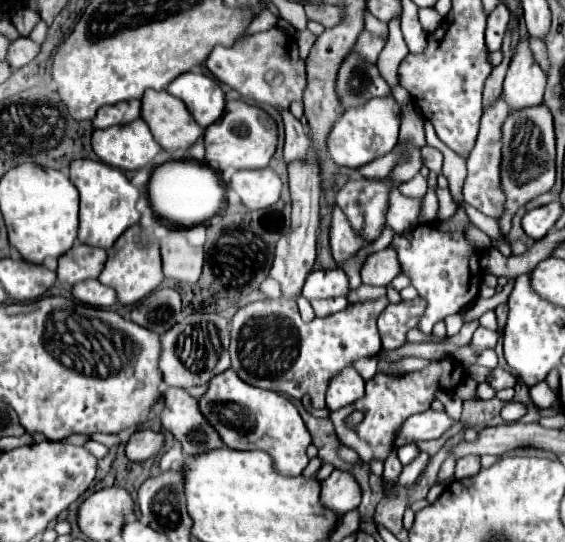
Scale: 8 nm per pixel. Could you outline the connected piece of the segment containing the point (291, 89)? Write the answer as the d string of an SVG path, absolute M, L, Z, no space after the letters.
M270 28L266 32L252 34L250 38L240 38L234 46L216 46L208 60L206 68L218 78L222 84L228 84L244 98L266 102L278 108L290 108L292 102L302 102L302 94L306 90L306 68L300 58L296 38L290 38L280 28Z

